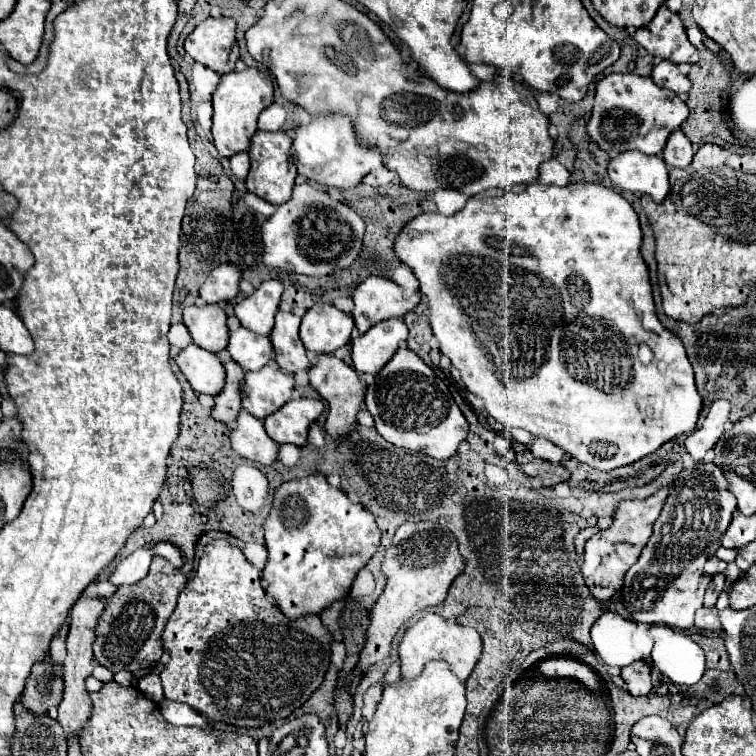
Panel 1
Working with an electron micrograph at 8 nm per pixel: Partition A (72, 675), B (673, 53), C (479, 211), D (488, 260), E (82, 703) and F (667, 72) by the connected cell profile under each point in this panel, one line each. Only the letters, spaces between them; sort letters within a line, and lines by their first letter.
A E
B
C D
F

